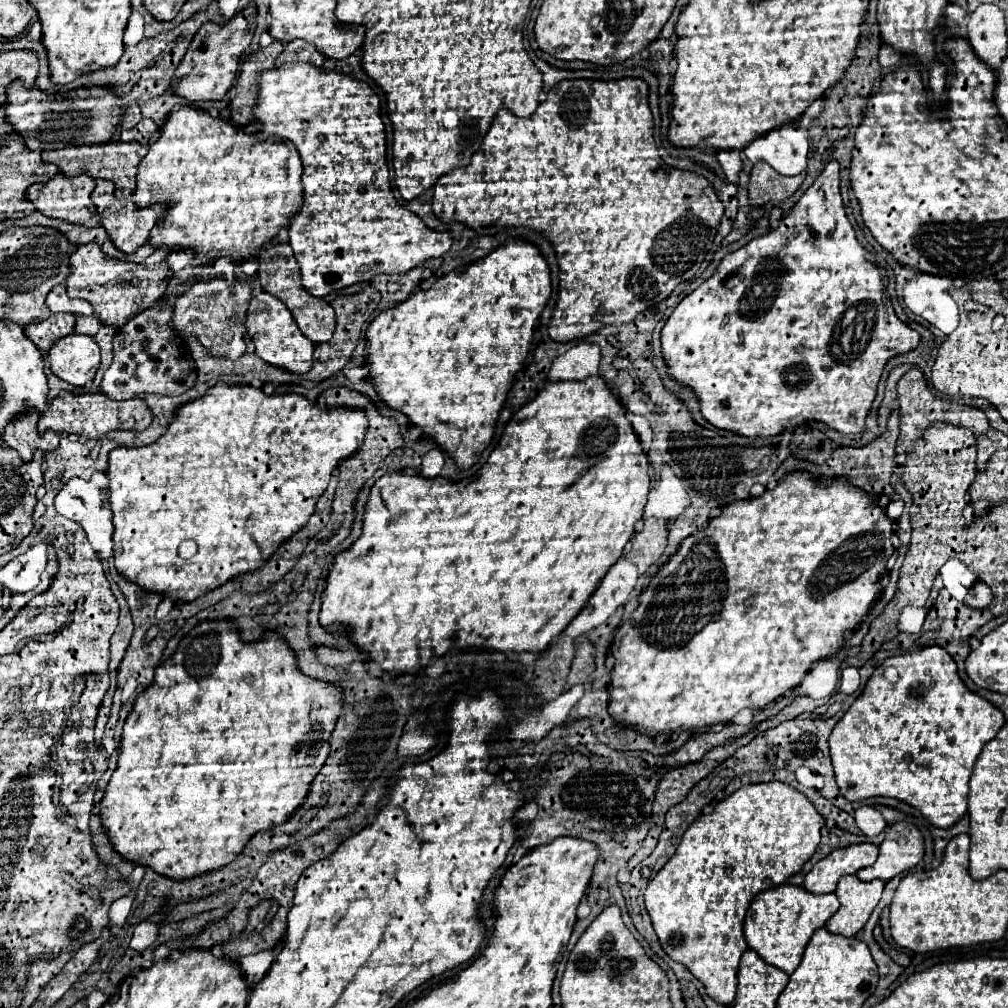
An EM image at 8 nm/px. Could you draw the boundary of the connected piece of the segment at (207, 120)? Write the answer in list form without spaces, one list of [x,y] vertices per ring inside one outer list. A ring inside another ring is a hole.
[[[181,106],[167,116],[159,130],[159,138],[149,144],[147,156],[139,162],[137,188],[131,200],[139,208],[157,202],[171,206],[151,230],[149,242],[155,248],[193,248],[199,254],[215,252],[217,258],[231,254],[235,260],[243,260],[255,256],[259,248],[279,232],[279,228],[289,226],[291,216],[303,204],[301,174],[301,156],[293,144],[275,138],[259,140],[257,134],[245,132],[227,118],[211,116],[193,106]]]

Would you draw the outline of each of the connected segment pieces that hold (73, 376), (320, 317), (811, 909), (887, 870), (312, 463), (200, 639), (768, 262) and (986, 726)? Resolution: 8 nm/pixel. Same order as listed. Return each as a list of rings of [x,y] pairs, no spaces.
[[[67,334],[51,346],[47,358],[57,378],[73,386],[85,386],[99,368],[99,346],[91,336]]]
[[[267,244],[267,248],[263,248],[259,254],[257,276],[259,276],[263,290],[267,290],[267,292],[271,290],[273,296],[277,296],[279,300],[285,302],[285,306],[291,310],[293,318],[297,320],[297,326],[311,342],[319,344],[319,342],[331,340],[333,330],[335,330],[335,312],[325,298],[315,298],[303,288],[303,284],[299,280],[299,262],[293,256],[293,250],[289,244]]]
[[[781,884],[771,890],[757,894],[745,916],[745,940],[767,964],[781,968],[791,974],[803,956],[803,950],[815,930],[825,926],[825,922],[839,910],[837,896],[831,894],[811,894],[801,886]]]
[[[897,822],[887,828],[885,840],[879,844],[879,858],[873,866],[861,868],[857,878],[871,882],[875,878],[887,882],[893,876],[913,870],[923,858],[923,836],[917,826],[909,822]]]
[[[217,384],[207,390],[205,396],[183,404],[173,422],[169,424],[167,432],[153,444],[141,446],[141,448],[127,448],[117,446],[109,454],[109,504],[113,510],[113,558],[115,568],[127,576],[127,580],[139,584],[147,592],[159,592],[167,594],[175,602],[191,602],[205,594],[207,590],[213,590],[221,586],[223,582],[231,580],[237,574],[253,572],[255,568],[261,568],[267,558],[285,542],[289,540],[297,530],[301,530],[307,520],[311,518],[315,504],[319,496],[325,492],[333,468],[357,452],[363,444],[367,432],[367,416],[359,408],[345,408],[345,406],[333,406],[333,408],[317,408],[317,404],[309,402],[301,394],[265,394],[263,388],[255,388],[249,384]]]
[[[217,618],[217,620],[199,622],[179,642],[175,654],[167,658],[161,666],[157,666],[153,684],[137,696],[135,706],[125,720],[117,768],[105,788],[105,798],[101,800],[103,826],[109,832],[113,848],[123,858],[135,864],[151,866],[155,872],[163,876],[171,876],[171,878],[187,878],[199,872],[215,870],[215,868],[221,868],[223,864],[229,864],[243,850],[243,844],[247,844],[247,840],[255,832],[267,830],[271,826],[277,826],[289,820],[293,812],[305,802],[311,782],[315,780],[321,766],[325,764],[325,758],[329,756],[327,740],[331,738],[335,722],[345,704],[343,704],[343,690],[331,682],[315,680],[303,674],[297,664],[297,656],[291,650],[293,648],[287,644],[287,640],[275,632],[265,632],[261,640],[245,642],[241,638],[241,632],[235,628],[235,624],[231,624],[229,618]]]
[[[831,160],[825,166],[825,170],[817,176],[817,180],[801,194],[799,202],[779,220],[777,228],[771,228],[767,234],[757,236],[745,248],[739,248],[737,252],[727,254],[717,266],[715,274],[709,280],[705,280],[699,288],[695,288],[691,294],[687,294],[673,308],[661,332],[663,358],[669,366],[671,378],[679,380],[681,384],[691,386],[697,392],[701,400],[701,414],[709,424],[723,428],[723,430],[731,430],[735,434],[743,434],[743,436],[773,436],[773,434],[783,432],[789,426],[797,426],[809,420],[825,422],[841,434],[857,434],[865,430],[865,416],[871,410],[877,382],[881,378],[881,370],[885,362],[895,354],[917,348],[921,342],[919,332],[911,330],[905,322],[897,318],[893,304],[887,296],[883,276],[879,274],[877,266],[865,258],[865,254],[867,250],[859,244],[855,230],[851,222],[847,220],[845,206],[839,194],[839,164],[837,160]]]
[[[927,646],[887,658],[875,668],[859,698],[829,736],[835,782],[841,796],[849,802],[871,796],[891,796],[915,806],[933,826],[949,828],[967,812],[967,790],[973,764],[981,748],[997,736],[1003,724],[1003,712],[961,682],[957,664],[945,648]]]

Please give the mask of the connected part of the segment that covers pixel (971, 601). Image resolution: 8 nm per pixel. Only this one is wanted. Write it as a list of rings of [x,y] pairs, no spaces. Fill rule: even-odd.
[[[977,582],[965,596],[965,606],[973,608],[973,610],[983,610],[983,608],[989,608],[991,600],[993,600],[993,594],[991,594],[989,586],[985,582]]]

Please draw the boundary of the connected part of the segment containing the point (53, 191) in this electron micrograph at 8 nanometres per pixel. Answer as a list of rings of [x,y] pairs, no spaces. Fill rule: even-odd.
[[[57,174],[49,182],[29,186],[27,188],[27,198],[31,198],[35,208],[39,212],[43,212],[45,216],[63,218],[67,222],[93,228],[93,226],[99,226],[99,214],[97,214],[97,208],[95,208],[93,200],[91,200],[93,188],[95,188],[95,180],[89,174],[79,174],[79,176],[73,176],[73,178],[65,176],[65,174]]]

